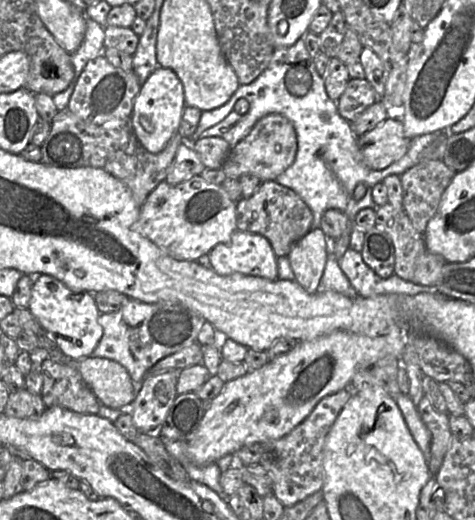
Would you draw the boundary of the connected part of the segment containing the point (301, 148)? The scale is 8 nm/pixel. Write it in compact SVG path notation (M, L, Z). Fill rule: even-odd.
M299 39L290 47L275 47L268 67L252 83L240 85L230 99L242 98L247 99L250 104L250 110L246 114L233 110L221 122L203 131L200 137L220 137L233 148L250 134L255 124L264 116L279 113L288 118L296 131L297 153L292 165L275 181L294 190L308 205L313 214L311 229L319 228L323 213L332 208L343 211L353 221L352 227L347 227L339 238L329 240L328 253L333 254L337 260L349 248L357 213L363 208L377 208L372 197L372 187L389 175L402 175L413 167L419 162L422 151L440 133L448 131L415 136L410 140L407 153L399 161L382 170L370 169L364 164L358 148L359 136L339 114L337 102L328 96L325 81L318 74L304 39ZM359 183L365 183L368 187L364 197L356 200L354 189Z

